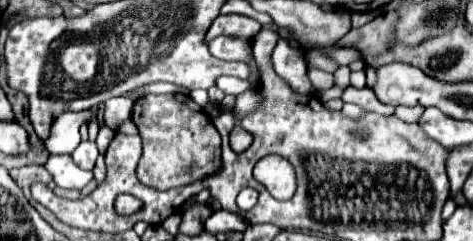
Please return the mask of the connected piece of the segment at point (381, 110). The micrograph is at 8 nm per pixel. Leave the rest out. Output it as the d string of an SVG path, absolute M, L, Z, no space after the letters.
M350 86L350 88L344 90L342 100L362 106L366 112L376 112L376 114L382 114L382 116L392 116L392 114L394 114L394 108L382 104L370 88L358 90L358 88L352 88L352 86Z

